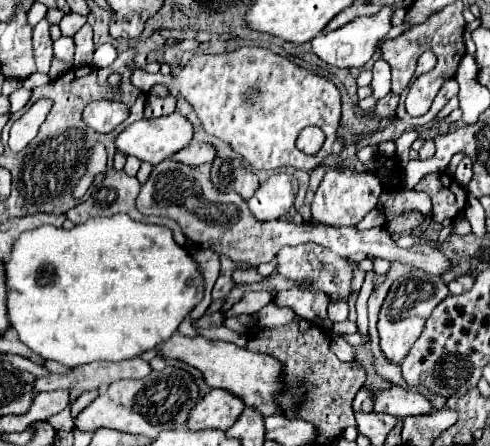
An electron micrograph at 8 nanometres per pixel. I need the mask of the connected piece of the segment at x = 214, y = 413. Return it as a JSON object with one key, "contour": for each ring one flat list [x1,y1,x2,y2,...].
{"contour":[[210,390,190,410,186,426,190,430,228,430,242,414,244,404,230,392]]}

